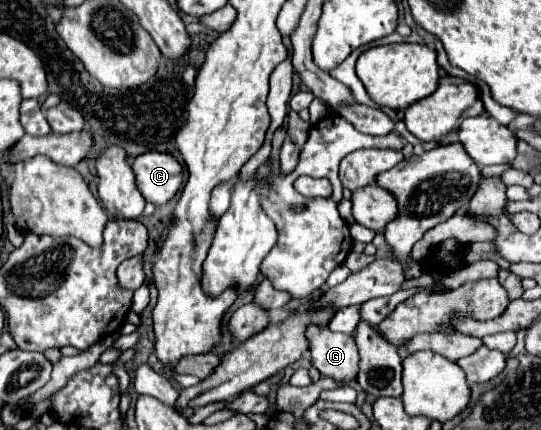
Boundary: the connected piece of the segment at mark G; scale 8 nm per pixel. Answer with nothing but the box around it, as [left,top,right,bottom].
[306,325,360,387]

